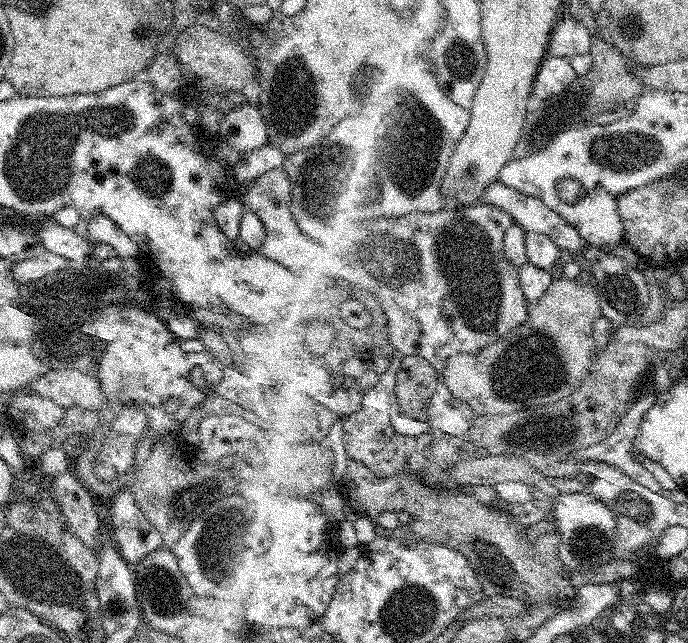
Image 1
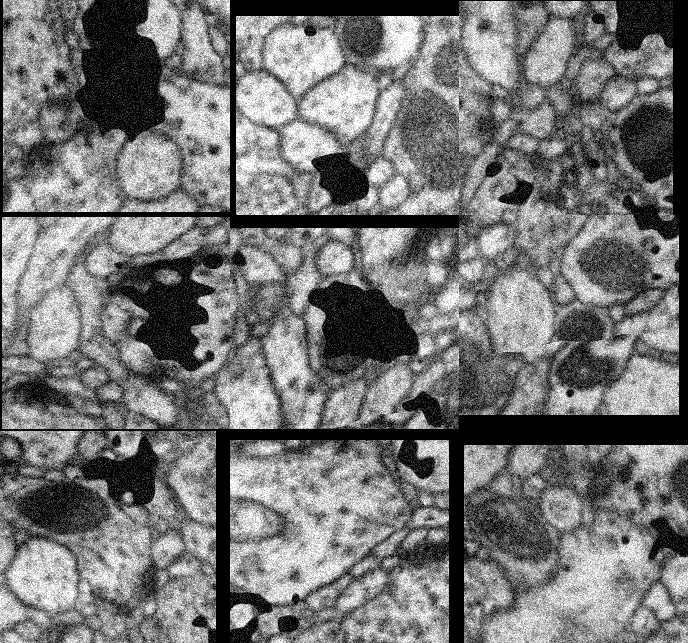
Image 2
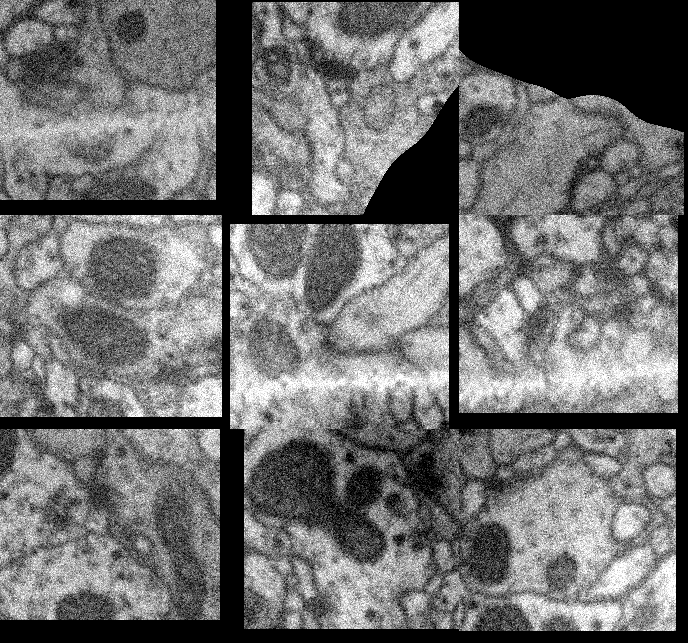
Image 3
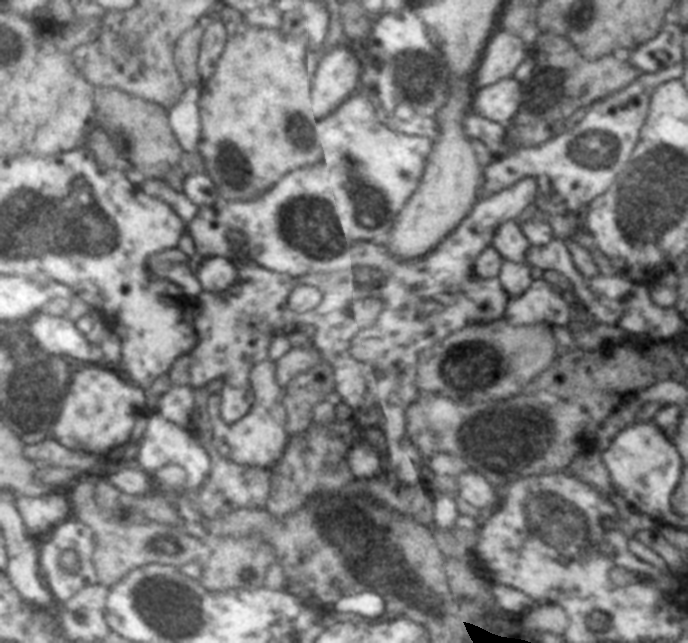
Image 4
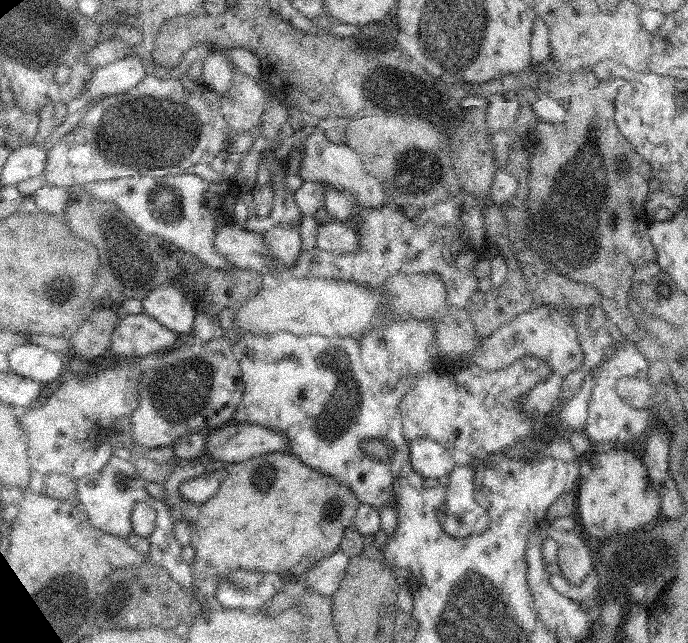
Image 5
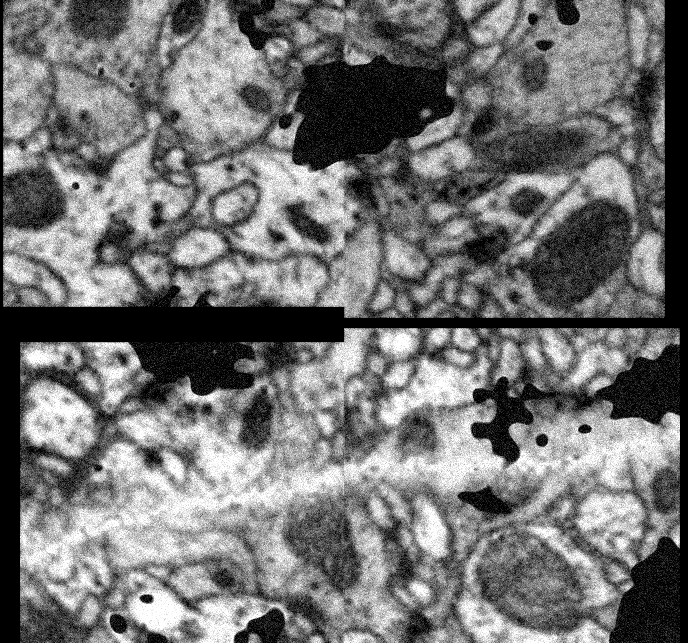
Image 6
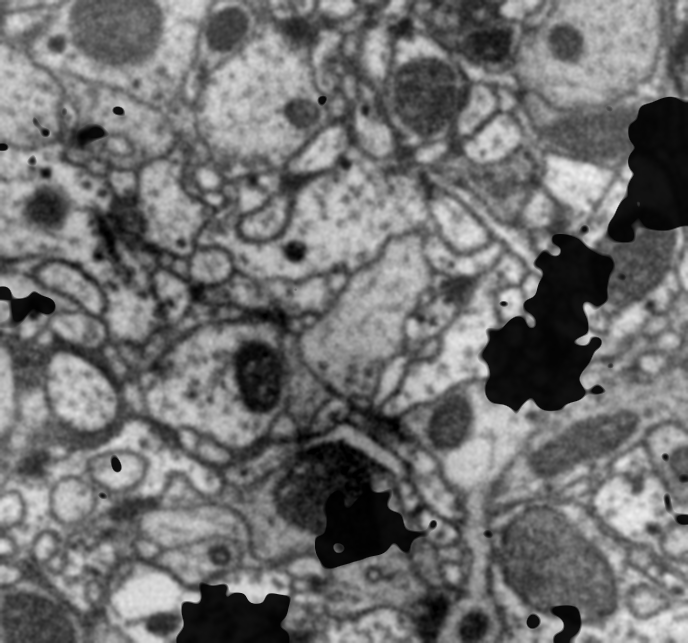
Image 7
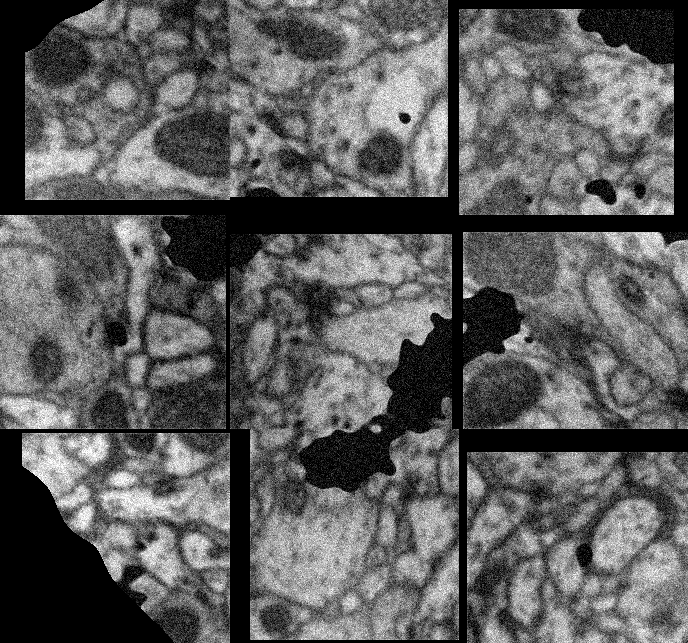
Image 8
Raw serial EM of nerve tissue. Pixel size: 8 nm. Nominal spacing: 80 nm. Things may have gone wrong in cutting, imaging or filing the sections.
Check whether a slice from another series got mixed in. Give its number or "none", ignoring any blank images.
2

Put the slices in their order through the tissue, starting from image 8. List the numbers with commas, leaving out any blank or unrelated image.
8, 7, 6, 5, 4, 3, 1

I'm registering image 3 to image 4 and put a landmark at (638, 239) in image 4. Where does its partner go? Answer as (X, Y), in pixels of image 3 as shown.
(339, 35)

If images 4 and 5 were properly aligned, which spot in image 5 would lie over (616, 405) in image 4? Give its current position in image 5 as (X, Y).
(318, 42)

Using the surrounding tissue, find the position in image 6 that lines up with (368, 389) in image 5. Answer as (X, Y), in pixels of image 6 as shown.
(291, 238)

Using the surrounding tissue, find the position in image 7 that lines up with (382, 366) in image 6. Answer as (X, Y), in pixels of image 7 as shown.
(418, 341)

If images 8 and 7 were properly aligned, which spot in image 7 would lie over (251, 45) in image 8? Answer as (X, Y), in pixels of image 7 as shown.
(624, 398)

